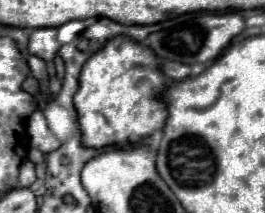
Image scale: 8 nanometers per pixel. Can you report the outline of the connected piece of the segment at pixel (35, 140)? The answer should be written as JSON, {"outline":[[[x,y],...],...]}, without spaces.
{"outline":[[[40,110],[32,112],[28,116],[28,122],[26,122],[26,132],[28,132],[28,142],[32,148],[38,148],[40,152],[48,154],[52,150],[56,150],[60,146],[60,142],[56,140],[56,136],[50,132],[48,124],[46,124],[46,118]]]}

